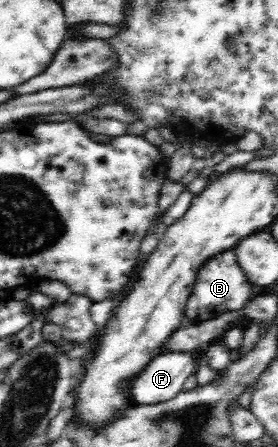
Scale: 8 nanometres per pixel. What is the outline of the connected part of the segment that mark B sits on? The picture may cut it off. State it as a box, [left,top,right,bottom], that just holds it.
[182,249,256,326]

